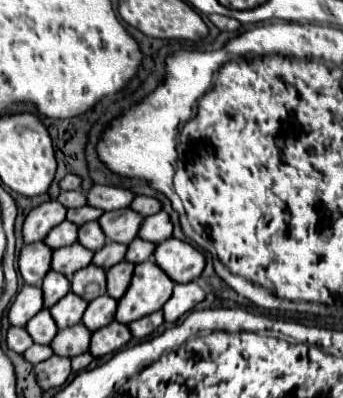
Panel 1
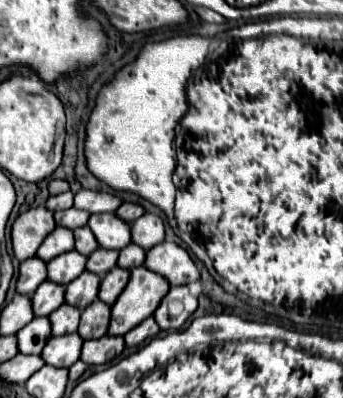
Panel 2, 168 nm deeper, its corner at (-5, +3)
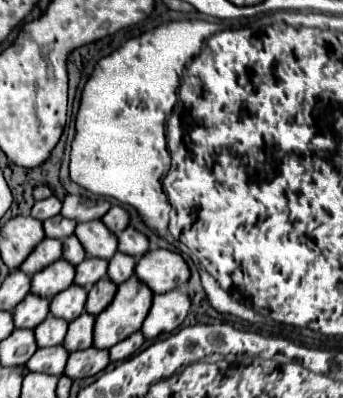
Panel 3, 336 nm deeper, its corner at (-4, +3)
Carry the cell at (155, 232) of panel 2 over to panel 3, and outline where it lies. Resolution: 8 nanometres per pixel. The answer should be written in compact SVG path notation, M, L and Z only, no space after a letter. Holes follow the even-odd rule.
M128 226L120 236L118 236L118 250L128 254L128 256L134 256L134 258L140 258L148 252L148 238L134 230L132 226Z

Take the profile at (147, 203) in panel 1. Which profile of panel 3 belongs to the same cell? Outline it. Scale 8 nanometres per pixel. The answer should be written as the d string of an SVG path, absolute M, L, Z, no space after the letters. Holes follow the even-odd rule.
M112 206L112 208L104 214L102 222L106 224L106 228L108 228L110 232L114 232L114 234L118 236L118 234L128 226L128 214L126 214L126 210L120 208L120 206Z

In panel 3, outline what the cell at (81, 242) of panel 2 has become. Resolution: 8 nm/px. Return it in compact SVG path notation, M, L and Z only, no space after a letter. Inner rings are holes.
M68 236L68 238L64 240L62 258L64 258L66 262L70 262L72 266L78 266L78 264L80 264L80 262L86 258L86 252L84 252L84 248L80 246L80 242L78 242L74 236Z

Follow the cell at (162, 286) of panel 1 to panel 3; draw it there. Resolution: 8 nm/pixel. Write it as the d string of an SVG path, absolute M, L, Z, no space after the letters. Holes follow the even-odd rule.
M132 276L124 286L118 286L112 304L96 316L94 344L100 350L110 350L120 340L138 332L152 302L152 292Z

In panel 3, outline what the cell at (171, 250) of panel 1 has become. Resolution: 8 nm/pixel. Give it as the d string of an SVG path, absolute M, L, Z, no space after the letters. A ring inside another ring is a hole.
M158 248L138 260L136 276L154 294L164 294L184 286L190 278L190 270L178 252Z

